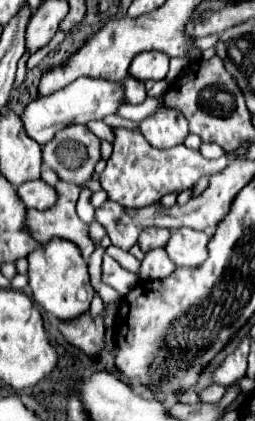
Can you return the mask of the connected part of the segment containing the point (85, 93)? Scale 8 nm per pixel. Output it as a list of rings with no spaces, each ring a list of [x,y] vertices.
[[[79,78],[63,90],[57,90],[51,96],[39,96],[31,104],[27,104],[21,120],[27,134],[39,142],[41,146],[47,144],[61,128],[69,124],[87,124],[89,120],[103,120],[109,114],[115,114],[123,104],[125,88],[123,82],[117,84],[113,80],[93,80],[93,78]]]

